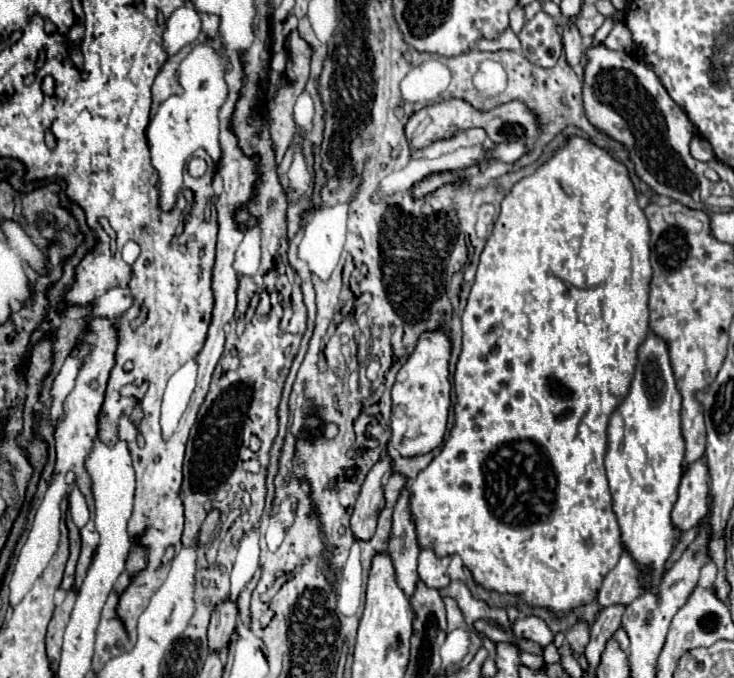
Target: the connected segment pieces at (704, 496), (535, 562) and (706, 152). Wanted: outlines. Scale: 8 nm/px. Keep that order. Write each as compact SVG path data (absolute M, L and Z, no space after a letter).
M696 460L682 476L678 500L672 510L672 524L680 532L694 528L708 514L710 474L704 460Z
M570 136L534 174L516 182L502 200L500 216L492 236L480 256L476 282L470 290L468 304L462 312L462 352L454 370L454 428L440 454L424 468L416 480L408 484L408 510L416 528L416 540L422 550L434 550L436 556L458 554L474 574L474 580L488 590L518 594L528 606L546 606L554 612L566 612L594 600L604 576L618 564L622 554L620 528L612 510L612 496L604 466L606 454L606 416L610 408L626 396L630 372L638 362L638 344L648 334L648 292L652 280L650 266L650 230L638 194L630 180L628 168L614 160L606 150L598 148L582 136Z
M694 136L692 142L690 142L690 152L696 160L702 160L702 162L708 162L714 158L714 150L710 146L710 142L702 136Z

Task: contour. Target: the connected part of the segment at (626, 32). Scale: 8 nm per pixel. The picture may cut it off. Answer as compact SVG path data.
M618 22L612 32L606 36L604 44L610 48L610 50L620 50L620 52L632 52L634 50L634 40L632 40L632 32L630 28L624 24L624 22Z

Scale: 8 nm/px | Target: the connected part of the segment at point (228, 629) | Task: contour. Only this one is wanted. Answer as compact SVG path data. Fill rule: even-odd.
M226 600L214 608L210 626L208 626L208 648L212 652L220 654L228 646L230 636L236 628L236 616L238 616L238 608L236 608L236 604L230 604L230 600Z

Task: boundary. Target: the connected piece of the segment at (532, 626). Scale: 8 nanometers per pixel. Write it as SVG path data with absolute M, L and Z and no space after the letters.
M538 616L518 618L518 620L512 624L512 630L514 630L516 636L530 638L530 640L534 640L534 642L540 644L540 646L548 646L548 644L554 640L552 630L550 630L548 624L546 624L542 618L538 618Z

